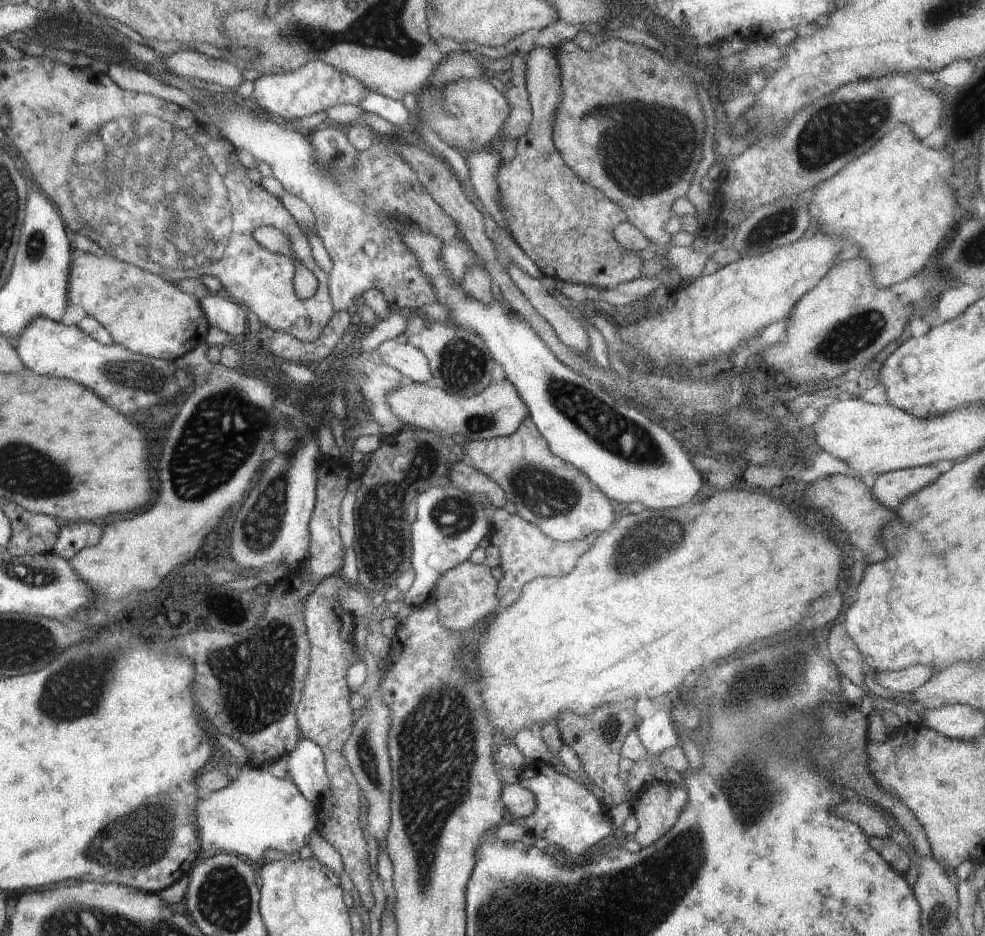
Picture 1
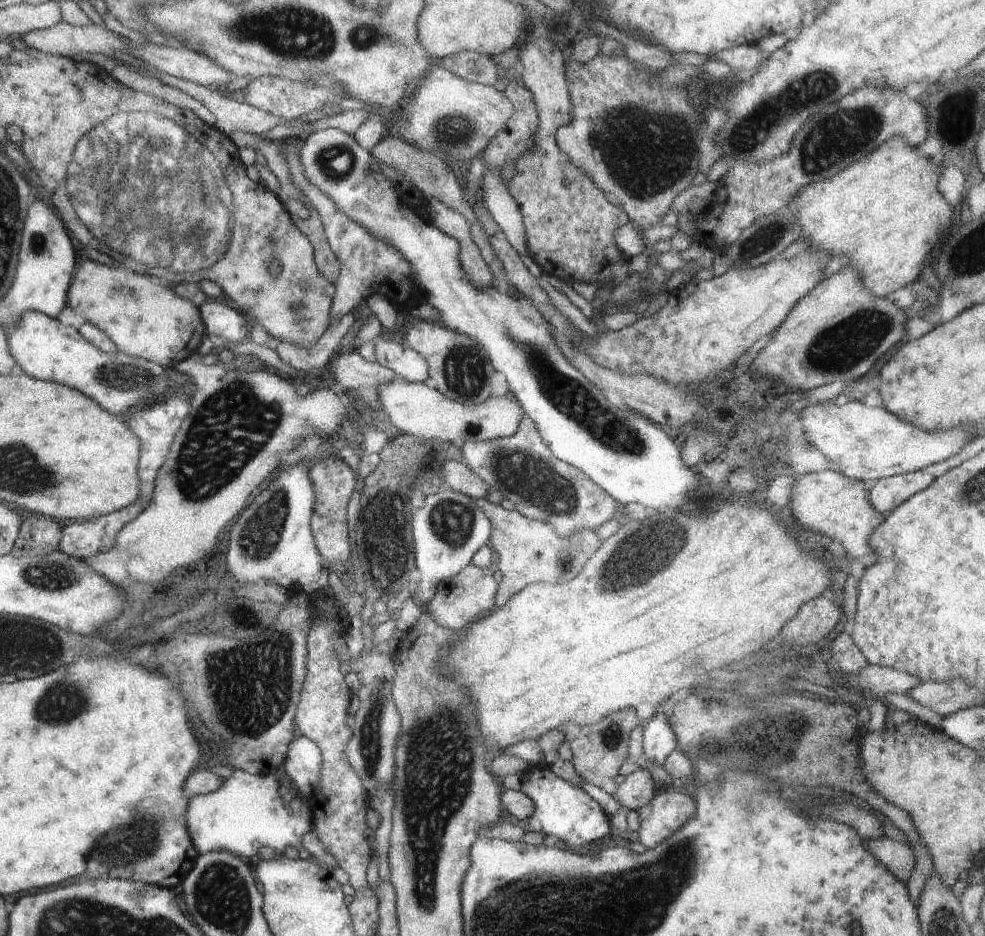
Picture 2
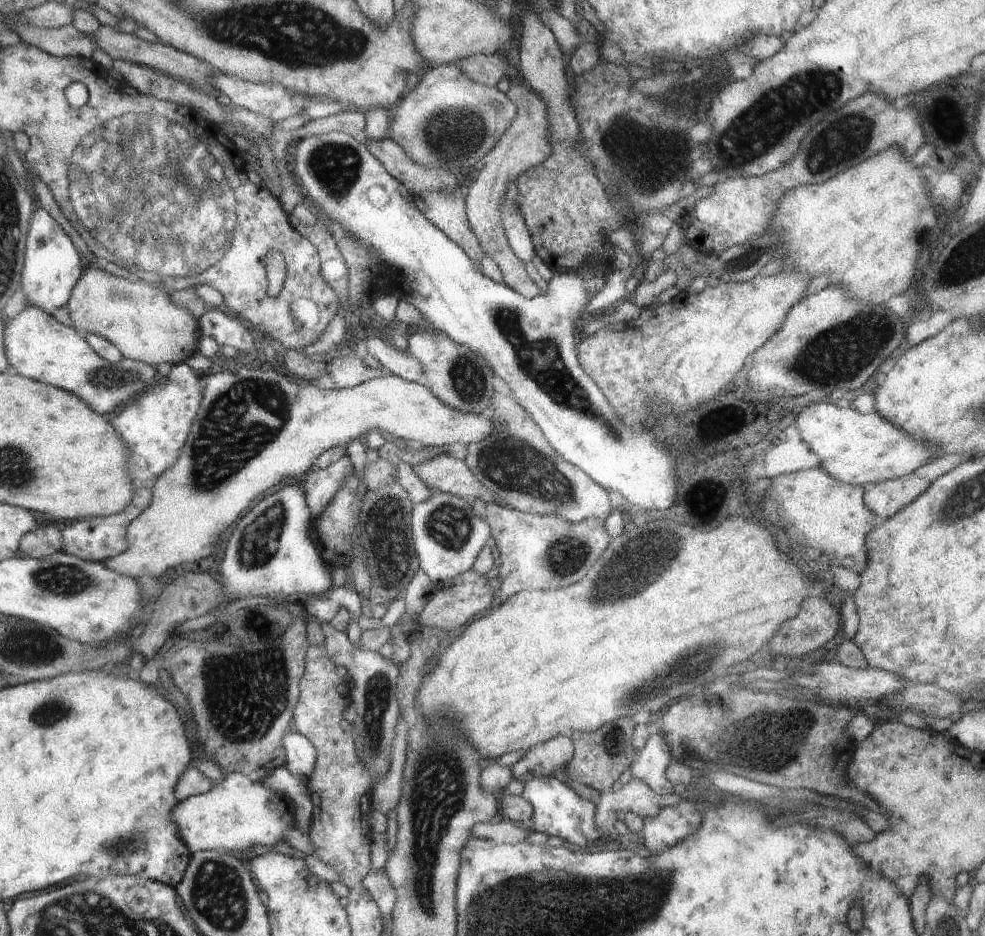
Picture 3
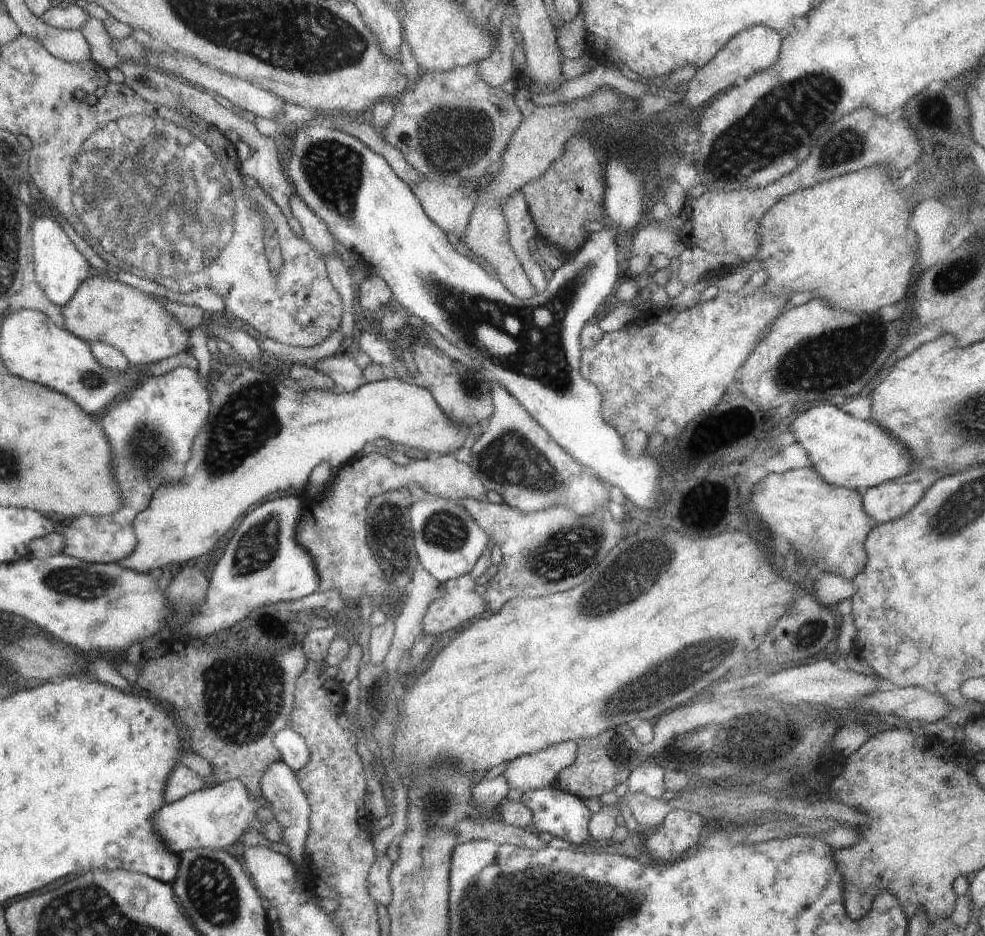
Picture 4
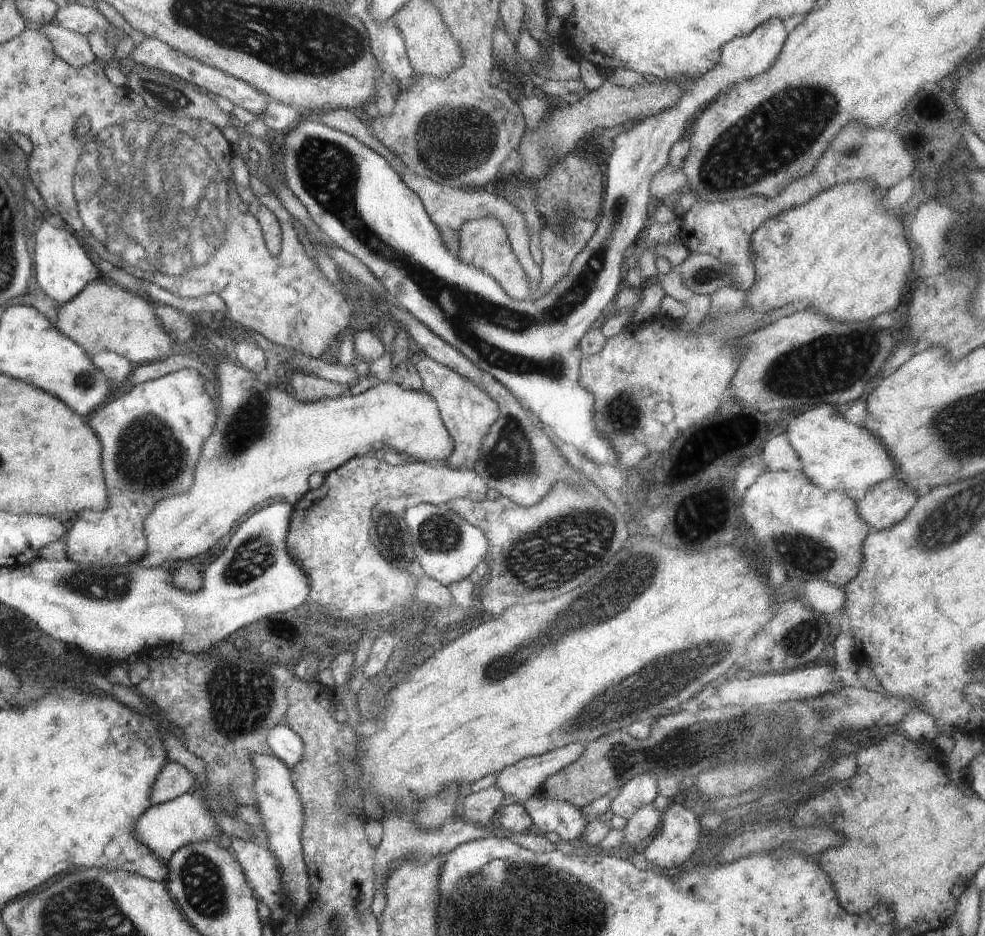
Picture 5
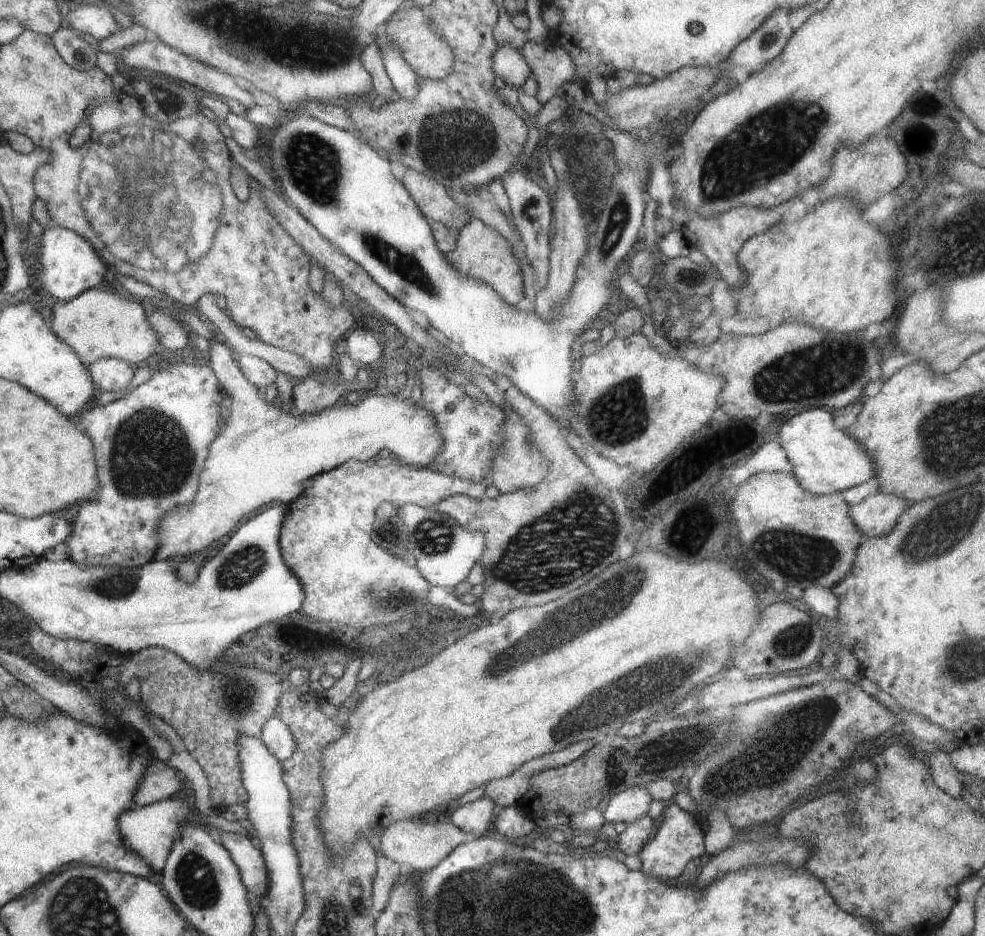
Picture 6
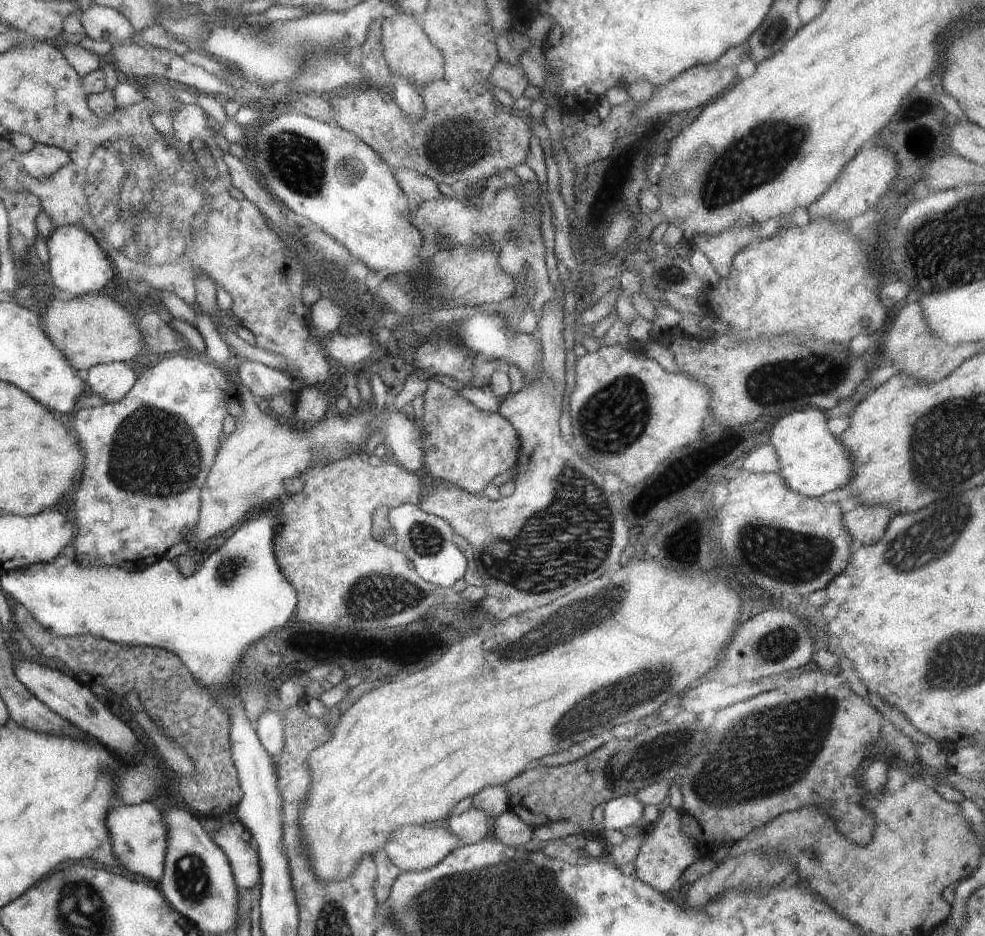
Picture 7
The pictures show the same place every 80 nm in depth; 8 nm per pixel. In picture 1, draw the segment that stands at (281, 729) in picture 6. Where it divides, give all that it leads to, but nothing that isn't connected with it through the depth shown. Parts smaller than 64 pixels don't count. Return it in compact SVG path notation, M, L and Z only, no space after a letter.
M300 737L286 757L288 778L294 781L304 798L315 803L322 795L330 794L325 756L315 742Z

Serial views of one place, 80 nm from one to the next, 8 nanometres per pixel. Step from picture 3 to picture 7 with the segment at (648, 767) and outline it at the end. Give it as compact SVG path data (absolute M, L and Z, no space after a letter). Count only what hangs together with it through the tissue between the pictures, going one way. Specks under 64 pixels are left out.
M635 795L621 796L604 804L604 818L600 826L608 830L619 830L641 822L643 804Z

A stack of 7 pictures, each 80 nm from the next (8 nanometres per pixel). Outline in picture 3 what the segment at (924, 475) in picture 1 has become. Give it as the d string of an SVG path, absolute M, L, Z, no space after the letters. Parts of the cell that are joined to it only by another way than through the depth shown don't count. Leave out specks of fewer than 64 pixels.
M919 477L892 479L876 483L874 488L864 491L863 499L868 510L886 520L912 504L929 486L928 480Z

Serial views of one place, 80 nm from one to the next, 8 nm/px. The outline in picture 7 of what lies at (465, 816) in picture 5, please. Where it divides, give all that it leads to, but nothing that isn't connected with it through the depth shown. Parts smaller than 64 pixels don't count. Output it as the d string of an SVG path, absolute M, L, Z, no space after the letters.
M471 808L448 820L448 830L459 838L460 846L473 845L488 838L491 819L478 809Z

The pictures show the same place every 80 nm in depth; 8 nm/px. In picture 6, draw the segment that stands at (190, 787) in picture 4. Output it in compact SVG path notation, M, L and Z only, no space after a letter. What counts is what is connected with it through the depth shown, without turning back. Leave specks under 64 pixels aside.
M154 756L145 768L145 777L141 778L141 785L137 786L137 793L134 796L135 807L143 807L158 801L170 799L170 796L180 790L180 779L183 775L178 773L168 762L160 761Z

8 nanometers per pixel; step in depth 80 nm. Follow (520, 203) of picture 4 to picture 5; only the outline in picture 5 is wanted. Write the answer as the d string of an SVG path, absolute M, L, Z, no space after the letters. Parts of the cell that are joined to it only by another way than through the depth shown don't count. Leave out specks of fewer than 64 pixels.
M410 170L404 171L399 177L422 200L425 211L436 227L442 226L442 228L459 230L468 221L482 219L486 216L494 216L508 230L509 240L512 243L513 253L516 255L516 258L524 260L524 256L526 256L526 242L529 241L526 221L522 214L520 214L520 211L508 202L508 199L504 196L499 198L499 196L492 192L491 187L476 188L475 190L458 188L456 190Z

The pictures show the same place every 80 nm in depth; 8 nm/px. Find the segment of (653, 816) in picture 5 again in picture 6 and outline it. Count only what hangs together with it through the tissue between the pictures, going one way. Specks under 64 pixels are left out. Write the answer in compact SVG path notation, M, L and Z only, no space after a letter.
M646 816L627 825L626 830L619 834L619 841L614 844L622 854L636 856L643 850L648 840L657 834L654 819Z

